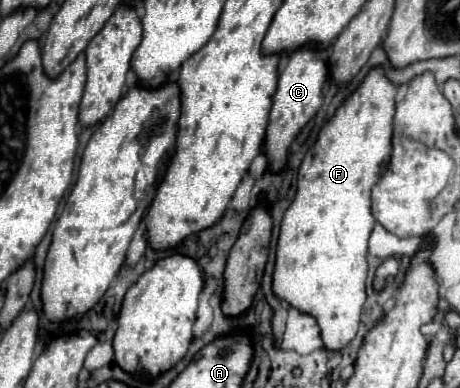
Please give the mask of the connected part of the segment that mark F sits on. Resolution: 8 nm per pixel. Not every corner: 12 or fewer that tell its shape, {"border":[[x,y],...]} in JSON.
{"border":[[381,69],[307,151],[275,297],[327,351],[367,299],[371,187],[397,87]]}

